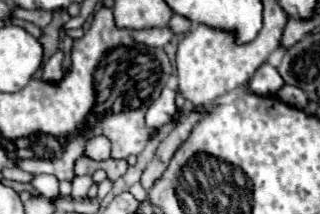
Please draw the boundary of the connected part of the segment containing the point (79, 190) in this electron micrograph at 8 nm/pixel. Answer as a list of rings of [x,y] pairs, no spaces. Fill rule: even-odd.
[[[88,176],[74,178],[74,182],[72,182],[72,196],[74,196],[74,198],[82,198],[82,196],[86,196],[86,192],[88,192],[90,186],[92,186],[92,180],[90,180]]]

